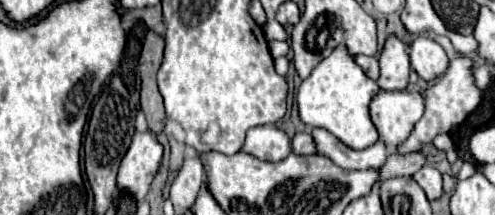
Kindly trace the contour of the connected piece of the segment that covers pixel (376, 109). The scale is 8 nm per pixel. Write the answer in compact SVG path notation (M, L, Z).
M380 89L370 103L372 123L378 129L380 139L386 143L388 149L396 149L400 143L408 139L414 123L422 117L422 113L424 113L424 99L416 91L382 91Z

